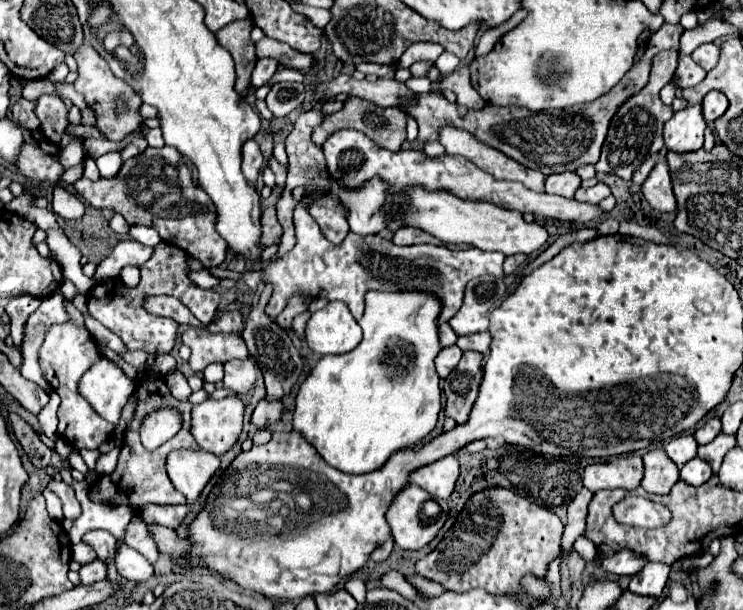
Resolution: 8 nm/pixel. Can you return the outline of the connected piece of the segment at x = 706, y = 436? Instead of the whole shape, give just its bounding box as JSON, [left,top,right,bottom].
[694,417,722,445]

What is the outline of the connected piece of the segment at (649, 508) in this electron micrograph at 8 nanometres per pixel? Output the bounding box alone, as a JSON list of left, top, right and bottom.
[612,495,672,529]

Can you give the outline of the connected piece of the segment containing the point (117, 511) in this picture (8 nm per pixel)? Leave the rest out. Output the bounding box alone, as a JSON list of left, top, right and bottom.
[59,470,135,545]

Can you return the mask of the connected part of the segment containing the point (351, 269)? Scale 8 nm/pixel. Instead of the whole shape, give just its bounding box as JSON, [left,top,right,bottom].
[232,203,506,323]

